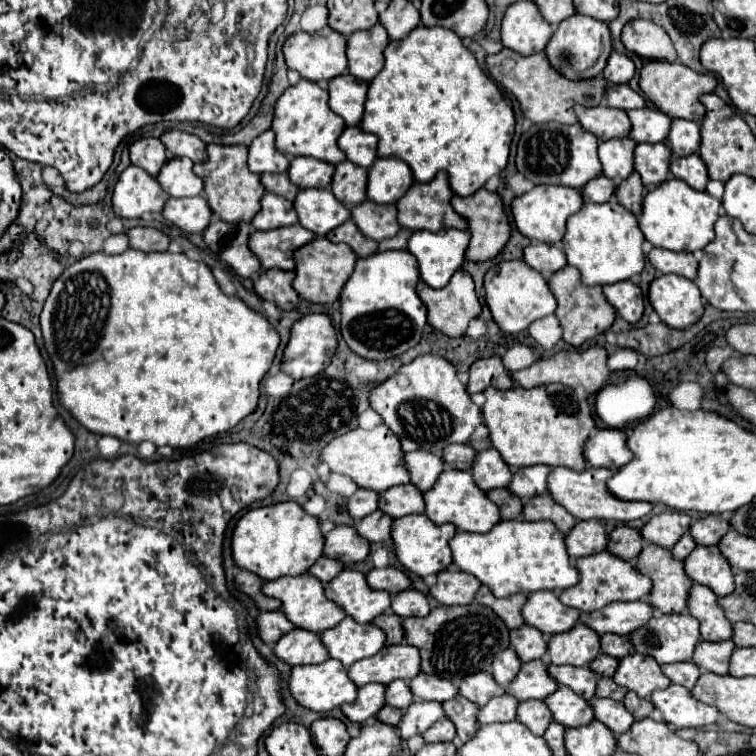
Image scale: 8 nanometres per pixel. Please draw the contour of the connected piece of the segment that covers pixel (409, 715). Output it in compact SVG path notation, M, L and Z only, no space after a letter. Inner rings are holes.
M429 700L413 702L407 708L407 712L405 712L405 716L403 716L401 724L399 724L401 738L407 740L407 738L411 738L415 734L423 734L433 722L441 720L443 716L445 714L441 712L441 704L437 704L437 702L429 702Z

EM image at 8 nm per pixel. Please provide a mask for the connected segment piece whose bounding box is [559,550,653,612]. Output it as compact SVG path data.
M607 550L599 552L599 554L577 558L575 566L579 570L579 582L577 582L577 586L563 590L563 594L559 598L565 606L577 608L581 612L601 610L607 604L617 602L617 600L639 600L649 594L649 588L653 588L653 582L647 576L641 576L641 572L637 572L631 562L621 560L619 556L613 556Z

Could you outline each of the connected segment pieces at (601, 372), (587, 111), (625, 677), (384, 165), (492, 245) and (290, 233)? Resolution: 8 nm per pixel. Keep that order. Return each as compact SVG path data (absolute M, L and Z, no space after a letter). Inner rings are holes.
M591 346L583 352L577 352L577 350L563 350L563 352L557 352L553 354L551 358L543 358L543 360L537 360L533 366L525 368L525 370L519 370L519 372L513 372L513 380L523 386L523 388L535 388L535 386L543 386L543 384L551 384L551 382L559 382L559 384L565 384L569 388L577 388L577 386L583 386L587 392L595 394L599 392L607 382L609 382L609 376L611 376L611 370L607 366L607 350L603 346Z
M577 106L575 108L579 124L587 130L593 132L599 140L611 140L611 138L625 138L629 134L629 118L623 110L619 108L609 108L609 106L595 106L595 108L585 108Z
M639 652L629 654L619 662L613 680L627 690L637 692L641 698L649 698L655 690L663 690L671 684L671 680L661 672L661 666L651 656L641 656Z
M377 158L369 168L367 198L377 204L395 204L413 184L411 168L399 158Z
M481 188L479 192L475 192L473 196L467 196L467 198L461 198L461 196L453 196L451 200L453 204L453 210L463 216L469 224L469 232L471 232L471 240L469 240L469 246L467 246L467 260L469 262L487 262L487 260L493 260L505 246L505 242L509 240L509 234L511 234L511 226L509 226L509 218L503 210L503 204L501 204L501 198L495 194L495 192L487 192L485 188Z
M301 224L275 230L253 230L249 234L249 250L261 262L261 270L293 270L293 252L313 240L313 232L307 232Z

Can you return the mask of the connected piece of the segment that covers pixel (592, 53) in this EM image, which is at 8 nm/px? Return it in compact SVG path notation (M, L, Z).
M573 14L567 20L563 20L557 30L553 32L553 36L549 38L549 46L545 48L545 56L551 64L551 68L555 72L559 72L561 76L569 78L569 80L585 80L585 78L595 78L599 74L599 68L593 72L587 72L589 68L597 66L603 58L603 40L609 36L609 28L605 22L583 16L583 14Z

